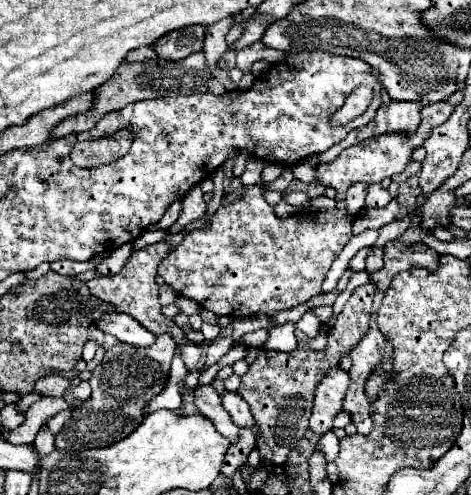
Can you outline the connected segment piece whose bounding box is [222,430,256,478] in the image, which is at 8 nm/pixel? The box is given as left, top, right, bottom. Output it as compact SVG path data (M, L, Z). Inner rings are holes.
M240 430L240 440L236 444L232 444L226 452L226 460L222 466L222 474L226 478L232 478L234 470L248 458L250 450L256 446L256 438L250 430Z

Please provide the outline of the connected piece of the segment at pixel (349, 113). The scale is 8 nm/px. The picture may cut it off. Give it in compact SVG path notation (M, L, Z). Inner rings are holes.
M358 86L358 88L346 98L344 106L338 108L338 110L332 114L330 124L332 124L332 126L344 126L344 124L350 122L352 118L360 116L360 114L368 108L370 100L372 100L372 88L368 88L368 86Z

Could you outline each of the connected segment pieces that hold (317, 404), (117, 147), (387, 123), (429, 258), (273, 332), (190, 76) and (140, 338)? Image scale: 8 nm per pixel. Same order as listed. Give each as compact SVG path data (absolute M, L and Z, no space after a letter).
M332 368L318 384L314 394L314 408L310 416L310 430L314 434L326 434L334 428L334 418L342 410L344 392L348 390L348 374L340 368Z
M120 128L120 132L114 132L112 136L76 142L70 152L70 158L80 168L110 164L122 158L130 150L130 142L132 142L132 130Z
M390 100L388 104L382 104L376 110L376 116L372 122L368 122L364 128L352 130L342 142L334 144L326 152L320 154L320 162L332 162L342 150L348 146L356 146L362 140L376 138L382 134L412 134L418 124L420 124L420 102L400 102L400 100Z
M388 242L384 246L384 268L372 274L372 280L378 284L376 296L374 296L374 308L372 314L376 314L382 304L384 292L388 290L392 278L408 268L424 268L424 270L436 270L438 268L438 254L428 248L424 252L412 250L410 246L398 244L398 242Z
M284 322L280 326L270 328L268 332L268 340L264 342L264 350L276 350L276 352L292 352L298 344L296 344L296 336L294 336L296 324L294 322Z
M196 52L184 60L146 60L146 62L122 62L120 68L114 72L112 80L106 80L100 84L100 88L94 88L96 92L96 104L92 104L92 112L88 116L72 116L72 120L64 120L64 124L58 124L58 128L52 130L52 140L58 140L62 136L68 136L72 132L82 132L90 130L106 112L120 110L132 102L138 100L148 100L148 98L160 98L160 96L176 96L176 94L194 94L194 92L212 92L212 94L224 94L226 88L216 82L208 72L206 72L206 60L204 52Z
M104 314L98 322L98 328L102 328L106 334L116 336L120 342L134 344L134 346L152 346L156 336L148 332L138 320L132 320L128 314Z

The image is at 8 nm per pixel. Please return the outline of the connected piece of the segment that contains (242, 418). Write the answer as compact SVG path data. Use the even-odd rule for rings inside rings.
M224 392L222 394L222 406L228 410L228 414L232 416L232 422L236 426L250 428L256 434L256 438L260 438L260 428L256 428L252 416L250 416L248 404L236 392Z

